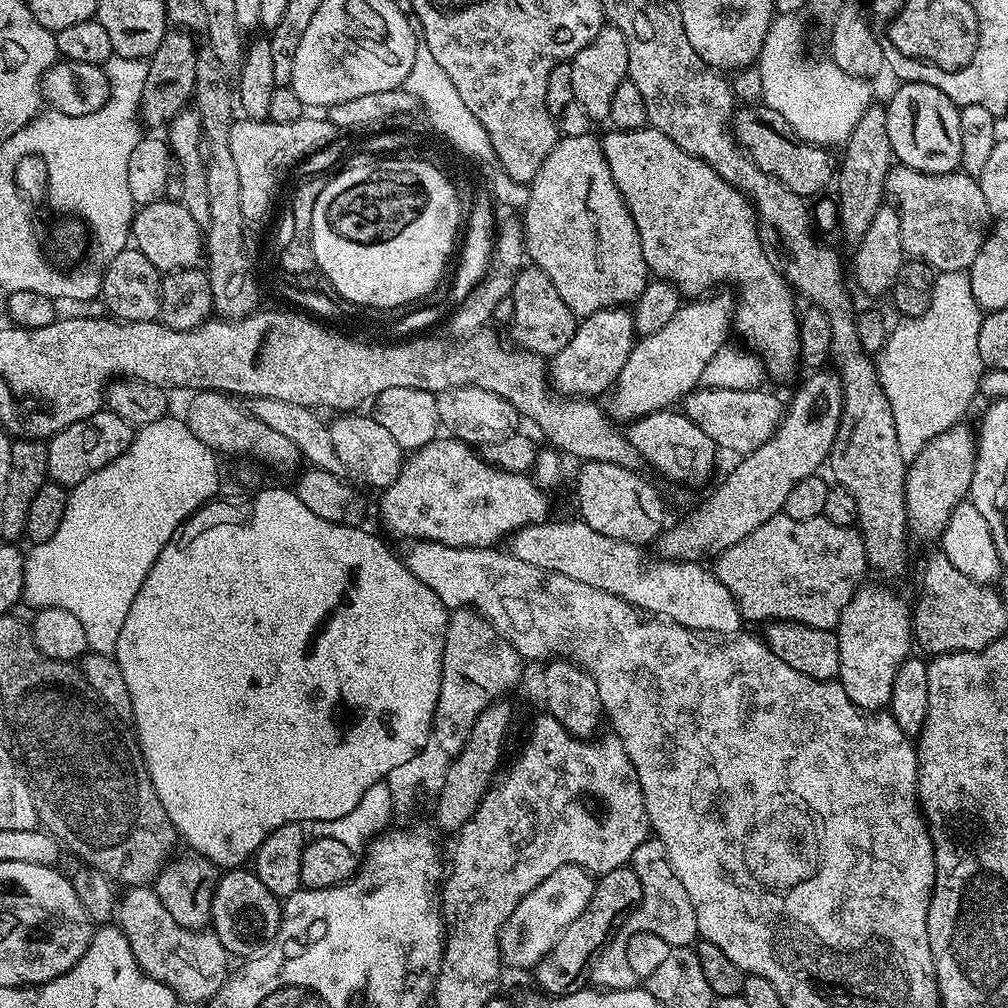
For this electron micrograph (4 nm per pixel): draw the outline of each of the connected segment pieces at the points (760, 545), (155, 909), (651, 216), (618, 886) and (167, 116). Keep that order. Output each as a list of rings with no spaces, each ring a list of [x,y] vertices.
[[[783,514],[762,522],[754,534],[714,560],[718,582],[730,590],[745,621],[789,620],[835,629],[842,610],[870,572],[864,538],[855,527],[834,526],[826,517],[795,520]]]
[[[129,887],[124,893],[118,900],[118,926],[126,934],[126,942],[130,942],[140,969],[150,978],[170,986],[181,1001],[211,1000],[230,975],[230,957],[216,933],[180,926],[166,906],[162,906],[155,887]]]
[[[645,126],[625,132],[608,130],[608,133],[603,133],[602,143],[610,174],[614,174],[614,182],[634,218],[634,226],[638,226],[642,258],[646,258],[649,273],[657,280],[673,284],[684,298],[703,297],[715,289],[712,288],[715,284],[733,284],[738,297],[735,301],[734,328],[736,332],[740,331],[739,339],[758,353],[769,377],[790,379],[800,364],[797,301],[792,285],[776,271],[762,250],[752,201],[730,186],[730,182],[722,179],[710,165],[686,154],[682,146],[674,146],[666,134],[654,127]]]
[[[631,866],[615,868],[603,873],[596,880],[596,889],[586,910],[564,931],[555,948],[552,948],[539,960],[534,969],[536,980],[549,997],[555,998],[580,992],[589,983],[588,975],[592,962],[600,949],[612,939],[617,928],[624,923],[636,907],[642,902],[642,882]]]
[[[170,30],[159,43],[158,50],[149,57],[146,83],[140,103],[141,123],[145,127],[165,127],[177,113],[187,107],[186,102],[191,101],[199,52],[198,44],[195,44],[191,36],[191,33],[184,30]]]

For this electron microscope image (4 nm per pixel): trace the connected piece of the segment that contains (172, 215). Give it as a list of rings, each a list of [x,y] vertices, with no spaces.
[[[167,198],[145,204],[133,215],[130,240],[139,252],[154,262],[162,274],[199,265],[206,248],[205,233],[194,222],[194,217],[187,212],[186,206],[182,206],[179,200]]]

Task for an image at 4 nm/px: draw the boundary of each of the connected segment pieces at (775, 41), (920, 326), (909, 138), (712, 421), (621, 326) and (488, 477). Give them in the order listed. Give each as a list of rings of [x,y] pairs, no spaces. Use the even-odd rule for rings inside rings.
[[[777,15],[764,39],[758,67],[762,74],[763,107],[782,114],[806,142],[829,150],[848,143],[858,118],[873,107],[872,84],[846,74],[831,58],[804,60],[804,28],[799,15]]]
[[[967,271],[941,272],[932,285],[932,300],[924,314],[901,319],[896,328],[896,356],[881,355],[878,360],[880,385],[884,387],[890,402],[890,414],[894,414],[894,430],[898,430],[898,446],[905,461],[915,460],[927,444],[938,434],[950,430],[965,419],[964,411],[977,398],[980,378],[986,369],[978,354],[978,330],[982,309],[971,290],[971,278]]]
[[[929,84],[899,85],[900,89],[886,103],[886,130],[890,134],[893,157],[903,167],[913,168],[926,174],[946,174],[960,168],[962,158],[962,130],[960,129],[960,108],[953,100],[946,98],[942,90]]]
[[[697,387],[685,396],[682,411],[696,423],[698,430],[716,443],[717,449],[736,452],[737,457],[748,456],[776,433],[784,415],[785,405],[768,390],[722,390],[721,388]]]
[[[627,307],[603,308],[601,312],[583,317],[577,323],[574,338],[570,338],[570,342],[566,342],[566,346],[562,346],[562,350],[558,350],[558,354],[551,357],[550,383],[553,389],[561,396],[600,398],[604,391],[607,393],[615,385],[618,374],[622,372],[622,366],[626,366],[626,358],[630,358],[630,350],[637,339],[632,314]]]
[[[435,438],[429,441],[428,444],[415,449],[405,459],[404,464],[400,468],[398,478],[390,485],[389,488],[383,489],[379,493],[380,496],[380,520],[393,532],[396,536],[405,536],[405,541],[411,542],[418,540],[433,540],[439,544],[446,546],[454,546],[455,548],[490,548],[499,545],[500,539],[511,537],[512,533],[517,532],[520,528],[525,528],[531,524],[543,524],[549,519],[548,515],[548,496],[549,493],[541,488],[531,475],[522,472],[507,472],[501,468],[496,468],[493,464],[488,463],[483,455],[473,445],[464,443],[463,440],[455,438]]]

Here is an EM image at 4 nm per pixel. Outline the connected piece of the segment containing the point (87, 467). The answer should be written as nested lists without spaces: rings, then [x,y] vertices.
[[[107,410],[98,411],[90,418],[82,418],[82,422],[74,422],[66,426],[66,430],[62,430],[57,436],[47,441],[46,466],[49,481],[54,484],[63,484],[65,489],[72,489],[84,478],[89,478],[90,474],[114,462],[128,449],[133,435],[133,425],[122,422],[118,414]]]

